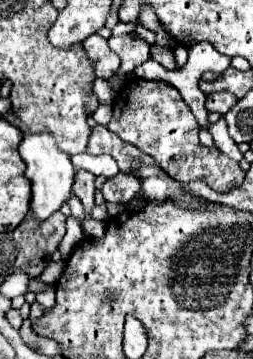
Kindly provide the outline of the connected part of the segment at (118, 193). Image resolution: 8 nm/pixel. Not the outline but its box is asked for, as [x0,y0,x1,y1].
[102,173,140,205]

